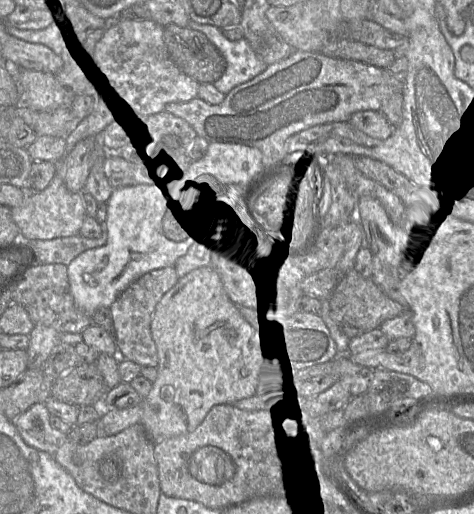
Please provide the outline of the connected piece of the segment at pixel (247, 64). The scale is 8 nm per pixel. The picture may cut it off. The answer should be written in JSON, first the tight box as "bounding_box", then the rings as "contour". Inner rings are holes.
{"bounding_box":[188,20,268,95],"contour":[[[192,20],[189,21],[188,27],[203,33],[224,56],[226,60],[226,70],[221,78],[213,83],[213,86],[224,95],[230,92],[234,87],[253,79],[268,66],[257,56],[245,38],[239,41],[230,41],[223,35],[222,29],[212,25],[198,24]]]}

